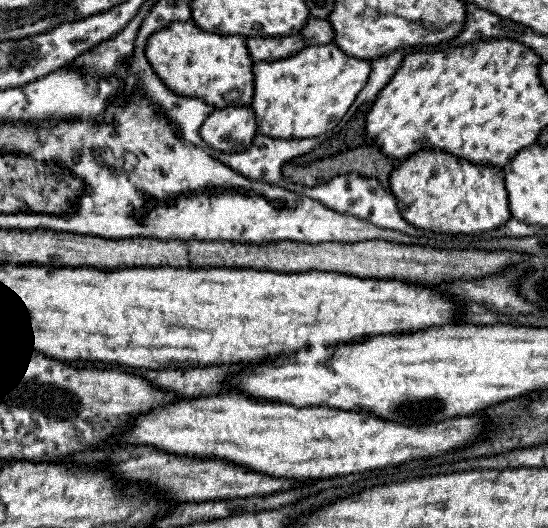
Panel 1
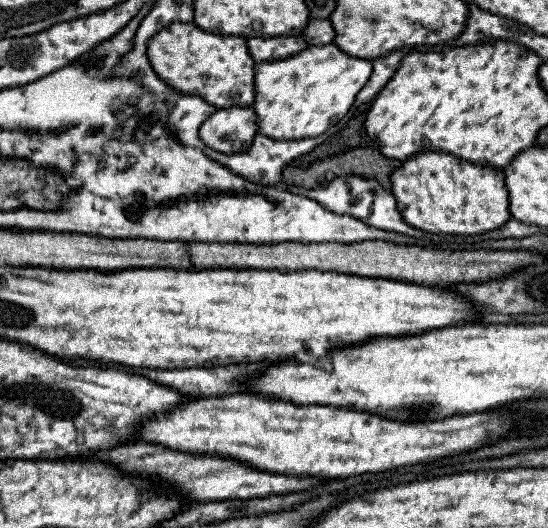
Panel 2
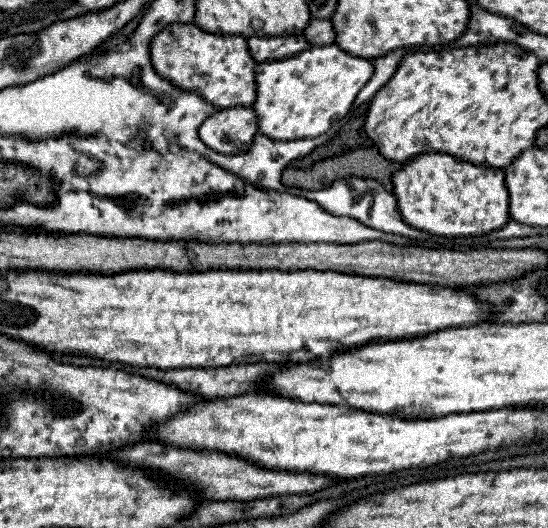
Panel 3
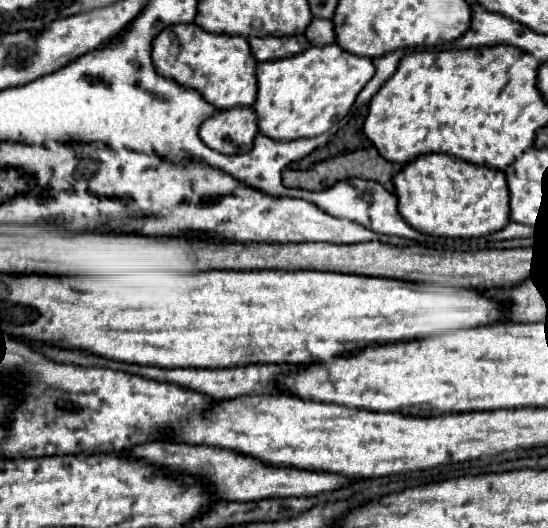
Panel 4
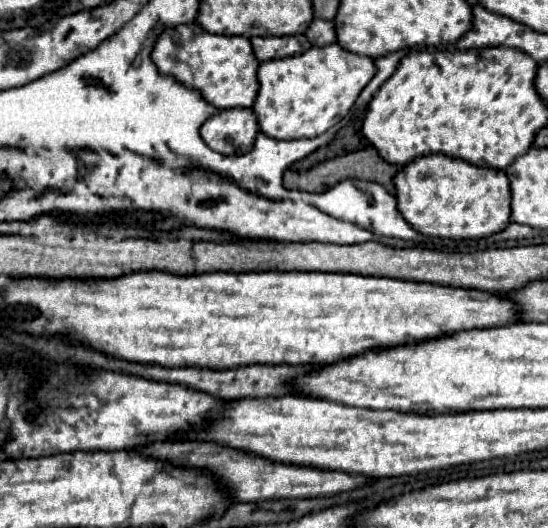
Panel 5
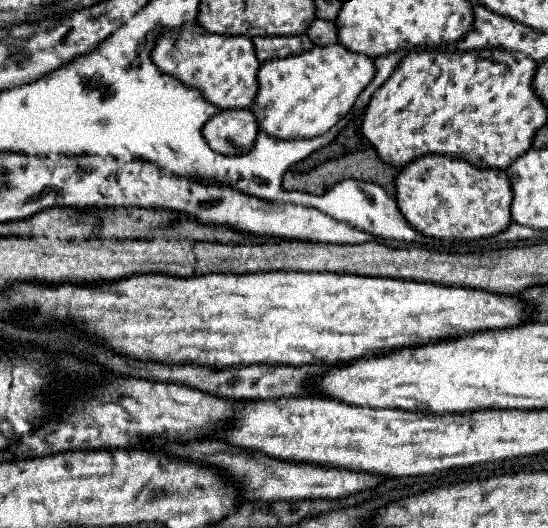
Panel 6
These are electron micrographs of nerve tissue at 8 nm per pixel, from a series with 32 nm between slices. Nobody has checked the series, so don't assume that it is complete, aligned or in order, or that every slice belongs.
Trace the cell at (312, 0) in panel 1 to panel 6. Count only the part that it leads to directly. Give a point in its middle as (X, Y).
(329, 0)

